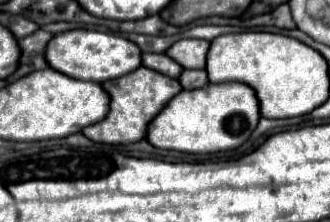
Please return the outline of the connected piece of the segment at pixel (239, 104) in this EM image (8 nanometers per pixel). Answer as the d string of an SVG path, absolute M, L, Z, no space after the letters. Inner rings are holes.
M241 82L209 84L197 90L181 90L155 116L147 128L147 142L155 148L189 154L211 154L241 146L259 122L259 102L253 88Z

